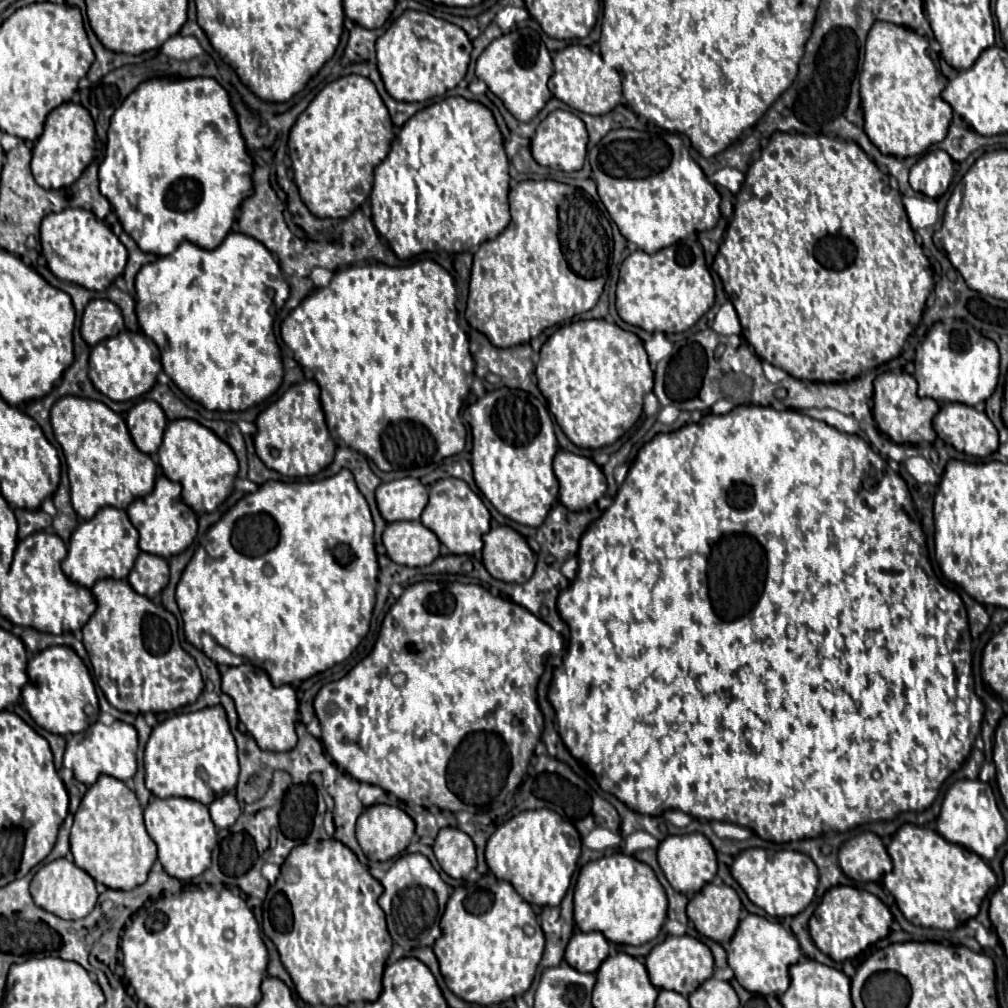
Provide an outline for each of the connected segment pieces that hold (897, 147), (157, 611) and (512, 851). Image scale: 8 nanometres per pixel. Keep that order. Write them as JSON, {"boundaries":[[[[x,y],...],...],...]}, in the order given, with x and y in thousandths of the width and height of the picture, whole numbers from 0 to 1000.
{"boundaries":[[[[869,22],[859,40],[853,99],[863,141],[883,155],[911,155],[940,133],[944,107],[933,97],[938,77],[921,56],[921,40],[885,22]]],[[[97,575],[91,581],[93,595],[97,599],[93,611],[81,623],[83,643],[93,663],[93,671],[97,681],[101,683],[105,694],[119,706],[145,708],[145,706],[171,706],[185,698],[192,698],[198,690],[202,677],[198,665],[190,651],[187,651],[177,635],[177,619],[175,613],[163,603],[153,599],[151,595],[135,589],[125,575]]],[[[522,804],[510,812],[506,812],[504,815],[500,815],[486,829],[486,833],[482,837],[482,855],[484,855],[484,861],[490,865],[490,869],[506,875],[510,879],[510,883],[524,897],[554,899],[558,895],[563,879],[565,879],[569,863],[571,863],[575,839],[577,839],[577,831],[575,831],[573,823],[565,815],[558,813],[552,806],[548,806],[548,804]]]]}

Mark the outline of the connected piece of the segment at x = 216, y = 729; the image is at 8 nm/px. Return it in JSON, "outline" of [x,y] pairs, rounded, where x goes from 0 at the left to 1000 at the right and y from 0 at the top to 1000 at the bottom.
{"outline":[[[220,700],[190,708],[175,708],[153,720],[143,748],[145,782],[157,792],[181,790],[200,798],[230,788],[236,778],[234,736]]]}

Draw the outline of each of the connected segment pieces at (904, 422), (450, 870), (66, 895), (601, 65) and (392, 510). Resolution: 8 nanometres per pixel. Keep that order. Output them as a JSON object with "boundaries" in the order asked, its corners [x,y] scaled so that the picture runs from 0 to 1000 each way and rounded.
{"boundaries":[[[[879,369],[879,371],[873,371],[867,379],[865,409],[867,409],[869,423],[875,431],[879,431],[889,440],[907,440],[907,442],[917,438],[923,440],[929,435],[929,429],[925,425],[925,415],[931,409],[931,399],[925,395],[913,395],[909,387],[911,387],[909,377],[899,369],[893,369],[893,371]]],[[[438,821],[431,835],[431,847],[437,861],[452,873],[472,861],[472,841],[466,829],[454,821]]],[[[60,851],[44,857],[30,875],[30,887],[38,901],[52,905],[63,913],[79,913],[87,909],[97,893],[95,875],[83,863],[79,863],[69,851]]],[[[593,42],[587,47],[566,44],[554,52],[550,58],[550,73],[544,81],[544,87],[554,99],[562,101],[565,107],[587,115],[603,113],[617,99],[615,71],[603,62],[599,62]]],[[[413,474],[381,478],[373,484],[373,498],[383,518],[417,516],[417,510],[425,500],[425,484]]]]}

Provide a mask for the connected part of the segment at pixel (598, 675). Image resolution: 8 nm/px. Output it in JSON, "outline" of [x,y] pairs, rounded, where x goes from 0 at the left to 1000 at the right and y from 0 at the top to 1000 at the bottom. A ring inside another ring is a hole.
{"outline":[[[742,401],[742,403],[730,403],[730,405],[728,405],[728,407],[726,407],[726,409],[722,409],[722,411],[720,411],[720,413],[710,413],[710,411],[700,411],[700,413],[698,413],[698,415],[696,415],[696,417],[694,417],[694,421],[688,421],[688,419],[685,419],[685,421],[681,421],[681,423],[677,423],[677,425],[675,425],[675,427],[671,427],[671,429],[663,429],[663,431],[651,431],[651,433],[649,433],[649,435],[647,435],[647,437],[645,437],[645,438],[641,438],[641,440],[639,440],[639,442],[637,442],[637,444],[635,444],[635,446],[633,446],[633,450],[631,450],[631,456],[629,456],[629,460],[627,460],[627,462],[625,462],[625,466],[623,466],[623,472],[621,472],[621,476],[619,476],[619,478],[617,478],[617,482],[615,482],[615,486],[613,486],[613,490],[611,490],[611,494],[609,494],[609,498],[607,498],[607,502],[605,502],[605,504],[603,504],[603,506],[601,506],[601,508],[599,508],[599,510],[597,510],[597,512],[595,512],[595,514],[593,514],[593,516],[591,516],[591,518],[587,518],[587,522],[585,522],[585,524],[583,524],[583,526],[581,526],[581,528],[579,528],[579,534],[577,534],[577,536],[575,536],[575,544],[573,544],[573,569],[571,569],[571,573],[569,573],[569,575],[567,575],[567,577],[565,577],[565,581],[563,581],[563,585],[558,585],[558,587],[556,587],[556,593],[554,593],[554,607],[556,607],[556,613],[558,613],[558,615],[560,615],[560,617],[562,617],[562,619],[563,619],[563,623],[565,623],[565,633],[563,633],[563,643],[562,643],[562,651],[560,651],[560,657],[558,657],[558,661],[556,661],[556,663],[554,663],[554,665],[552,665],[552,667],[550,667],[550,673],[548,673],[548,679],[546,679],[546,685],[544,685],[544,694],[546,694],[546,696],[548,696],[548,700],[550,700],[550,704],[552,704],[552,716],[554,716],[554,728],[556,728],[556,732],[558,732],[558,736],[560,736],[560,738],[562,738],[562,742],[563,742],[563,744],[565,744],[565,748],[567,748],[567,750],[569,750],[569,752],[571,752],[571,754],[575,754],[575,756],[579,756],[579,758],[581,758],[581,760],[583,760],[583,762],[585,762],[585,764],[587,764],[587,766],[589,766],[589,770],[591,770],[591,774],[593,774],[593,778],[595,778],[595,782],[597,782],[597,784],[599,784],[599,786],[605,786],[605,788],[609,788],[609,790],[611,790],[611,792],[613,792],[613,794],[615,794],[615,796],[619,796],[619,798],[621,798],[621,800],[623,800],[623,802],[627,802],[627,804],[629,804],[629,806],[635,806],[635,808],[643,808],[643,810],[657,810],[657,806],[661,806],[661,804],[677,804],[677,806],[681,806],[681,808],[685,808],[685,810],[688,810],[688,812],[692,812],[692,813],[696,813],[696,812],[698,812],[698,813],[714,813],[714,815],[726,815],[726,817],[734,817],[734,819],[738,819],[738,821],[744,821],[744,823],[746,823],[746,825],[750,825],[750,827],[752,827],[752,829],[754,829],[754,831],[756,831],[756,833],[762,833],[762,835],[770,835],[770,837],[780,837],[780,835],[786,835],[786,833],[798,833],[798,831],[810,831],[810,829],[813,829],[813,827],[815,827],[815,825],[821,825],[821,823],[827,823],[827,825],[839,825],[839,823],[845,823],[845,821],[849,821],[849,819],[853,819],[853,817],[859,817],[859,815],[869,815],[869,813],[887,813],[887,812],[889,812],[889,810],[891,810],[891,808],[893,808],[893,806],[917,806],[917,804],[919,804],[919,802],[923,802],[923,798],[925,798],[925,796],[927,796],[927,794],[929,794],[929,790],[931,790],[931,786],[933,786],[933,780],[935,780],[935,778],[937,778],[937,774],[938,774],[938,772],[940,772],[940,770],[942,770],[942,768],[944,768],[944,766],[948,766],[948,764],[950,764],[950,762],[952,762],[952,760],[954,760],[954,756],[956,756],[956,754],[958,754],[958,752],[960,752],[960,750],[962,750],[962,744],[964,744],[964,738],[966,738],[966,734],[968,734],[968,730],[970,730],[970,726],[972,726],[972,716],[974,716],[974,708],[976,708],[976,698],[974,698],[974,696],[972,696],[972,692],[970,692],[970,690],[968,690],[968,687],[966,687],[966,675],[964,675],[964,633],[962,633],[962,623],[960,623],[960,611],[958,611],[958,603],[956,603],[956,599],[954,599],[954,595],[952,595],[952,591],[950,591],[950,589],[948,589],[948,587],[946,587],[946,585],[940,585],[940,583],[937,583],[937,581],[935,581],[935,579],[933,579],[933,575],[931,575],[931,573],[929,573],[929,569],[927,569],[927,565],[925,565],[925,562],[923,562],[923,556],[921,556],[921,546],[919,546],[919,536],[917,536],[917,528],[915,528],[915,522],[914,522],[914,514],[913,514],[913,513],[914,513],[914,511],[913,511],[913,510],[909,510],[909,508],[908,508],[908,503],[907,503],[907,500],[906,500],[906,497],[905,497],[905,494],[904,494],[904,491],[903,491],[903,487],[902,487],[902,485],[901,485],[901,483],[900,483],[900,480],[899,480],[899,478],[898,478],[898,477],[897,477],[897,476],[896,476],[896,474],[895,474],[895,473],[894,473],[894,472],[893,472],[893,470],[892,470],[892,469],[890,469],[890,468],[888,468],[888,467],[886,467],[886,466],[885,466],[885,465],[884,465],[884,464],[883,464],[883,463],[882,463],[882,461],[881,461],[881,459],[880,459],[880,462],[879,462],[879,458],[877,458],[877,456],[875,456],[875,452],[873,452],[873,450],[869,450],[869,448],[867,448],[867,446],[865,446],[865,444],[863,444],[863,440],[861,440],[861,438],[857,438],[857,437],[855,437],[855,435],[853,435],[853,433],[845,433],[845,431],[839,431],[839,429],[831,429],[831,427],[829,427],[829,425],[825,425],[825,423],[821,423],[821,421],[819,421],[819,419],[813,419],[813,417],[808,417],[808,415],[804,415],[804,413],[800,413],[800,411],[796,411],[796,409],[790,409],[790,407],[776,407],[776,409],[774,409],[774,407],[768,407],[768,405],[758,405],[758,403],[748,403],[748,401],[746,401],[746,403],[744,403],[744,401]],[[867,470],[871,470],[871,472],[869,472],[869,476],[867,476],[867,478],[869,478],[869,482],[863,482],[863,478],[861,478],[861,476],[863,476],[863,472],[867,472]]]}

